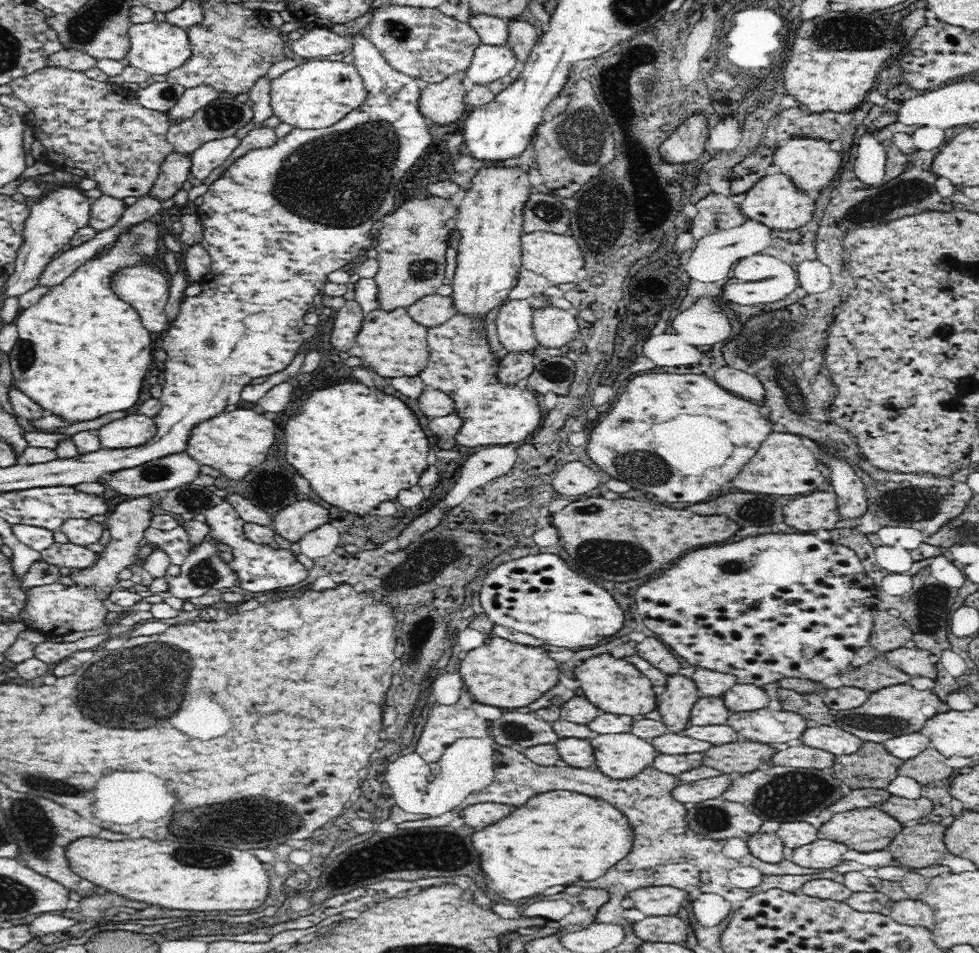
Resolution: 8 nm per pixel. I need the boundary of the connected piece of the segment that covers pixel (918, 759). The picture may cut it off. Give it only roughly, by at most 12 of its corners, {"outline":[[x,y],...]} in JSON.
{"outline":[[929,747],[903,761],[898,774],[918,784],[945,783],[953,768]]}

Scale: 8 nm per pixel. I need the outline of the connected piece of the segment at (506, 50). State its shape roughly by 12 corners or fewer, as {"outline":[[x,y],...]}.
{"outline":[[481,44],[464,76],[487,86],[518,64],[508,44]]}

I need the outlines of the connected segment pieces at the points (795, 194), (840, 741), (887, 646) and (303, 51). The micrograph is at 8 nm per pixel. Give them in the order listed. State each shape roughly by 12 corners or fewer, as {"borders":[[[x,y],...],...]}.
{"borders":[[[781,172],[744,194],[742,215],[771,230],[804,226],[816,201]],[[811,724],[800,744],[835,755],[858,751],[863,741],[839,727]],[[876,609],[869,644],[880,654],[904,647],[914,631]],[[311,26],[289,48],[320,59],[350,45],[330,28]]]}

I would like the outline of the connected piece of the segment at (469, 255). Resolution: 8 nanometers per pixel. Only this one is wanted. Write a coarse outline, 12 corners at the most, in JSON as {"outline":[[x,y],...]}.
{"outline":[[482,167],[458,208],[456,312],[484,316],[522,267],[522,167]]}

